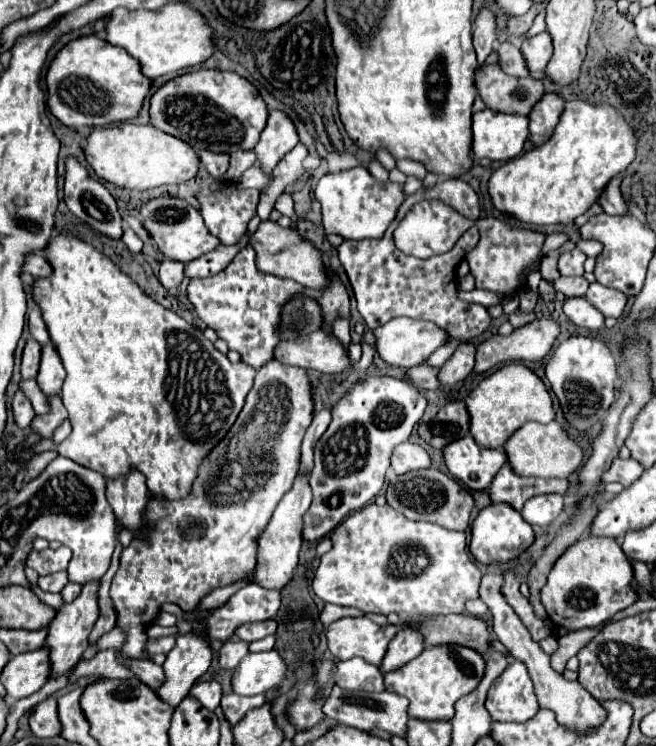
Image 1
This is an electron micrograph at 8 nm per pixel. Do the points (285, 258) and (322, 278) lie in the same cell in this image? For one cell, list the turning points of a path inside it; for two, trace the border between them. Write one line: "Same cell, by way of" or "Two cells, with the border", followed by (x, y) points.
Same cell, by way of (303, 266)

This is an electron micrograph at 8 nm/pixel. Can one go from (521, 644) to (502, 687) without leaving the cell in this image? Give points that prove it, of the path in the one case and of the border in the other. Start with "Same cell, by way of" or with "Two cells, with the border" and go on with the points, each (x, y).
Two cells, with the border (512, 659), (521, 661), (528, 668), (528, 673), (532, 678), (534, 689), (537, 695), (537, 700), (541, 708)

